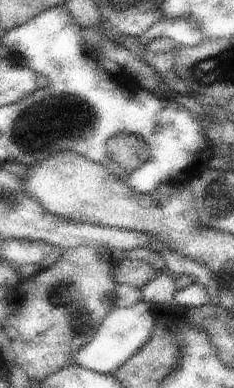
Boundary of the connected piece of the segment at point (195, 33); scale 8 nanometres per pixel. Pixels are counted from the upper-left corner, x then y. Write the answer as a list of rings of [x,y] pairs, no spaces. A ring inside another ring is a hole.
[[[164,18],[161,22],[153,24],[139,41],[148,46],[153,40],[159,38],[171,38],[176,43],[177,48],[182,46],[194,47],[203,41],[201,27],[188,18]]]

